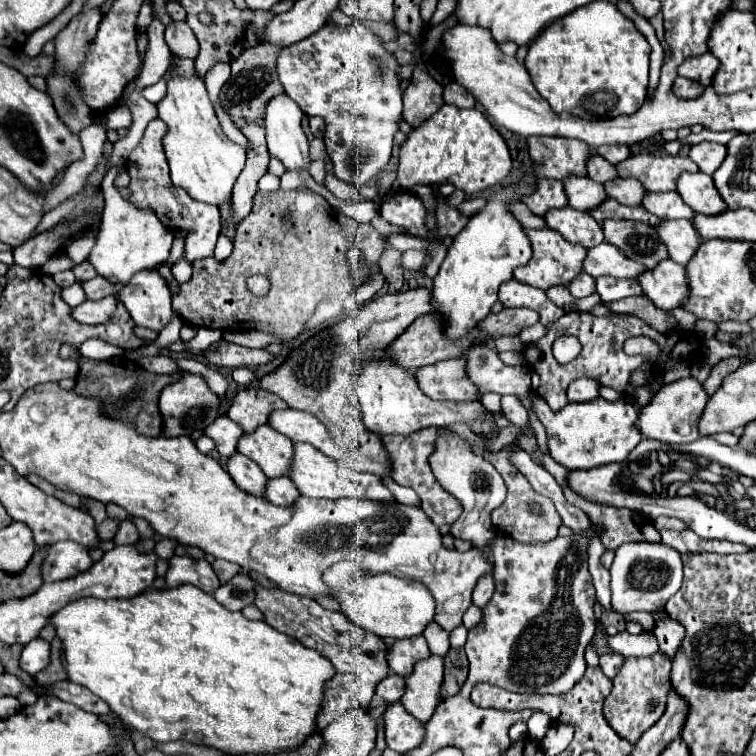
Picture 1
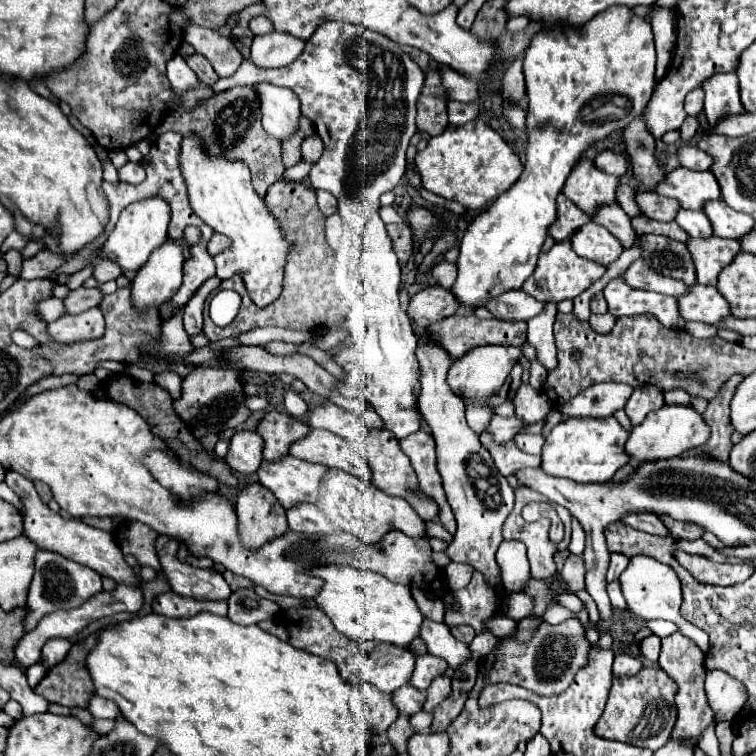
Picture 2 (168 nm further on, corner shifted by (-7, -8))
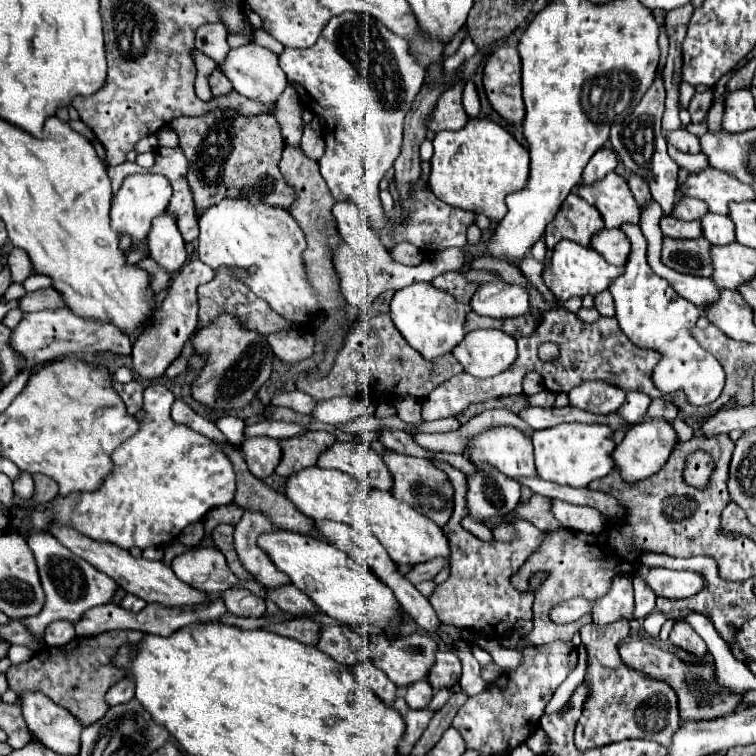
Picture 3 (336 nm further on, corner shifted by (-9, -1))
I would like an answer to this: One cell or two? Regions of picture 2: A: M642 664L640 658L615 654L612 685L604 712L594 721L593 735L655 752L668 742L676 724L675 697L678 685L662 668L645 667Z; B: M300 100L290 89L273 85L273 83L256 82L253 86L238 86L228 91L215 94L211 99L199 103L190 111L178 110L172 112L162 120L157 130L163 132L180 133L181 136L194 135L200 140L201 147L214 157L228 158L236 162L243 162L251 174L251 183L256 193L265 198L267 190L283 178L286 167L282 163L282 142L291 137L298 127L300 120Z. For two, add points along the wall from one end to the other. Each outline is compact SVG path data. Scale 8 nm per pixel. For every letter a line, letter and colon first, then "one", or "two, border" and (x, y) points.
A: two, border (644, 667), (642, 666), (634, 674), (613, 676)
B: two, border (253, 86), (252, 89), (255, 92), (256, 101), (259, 105), (261, 126), (280, 142)

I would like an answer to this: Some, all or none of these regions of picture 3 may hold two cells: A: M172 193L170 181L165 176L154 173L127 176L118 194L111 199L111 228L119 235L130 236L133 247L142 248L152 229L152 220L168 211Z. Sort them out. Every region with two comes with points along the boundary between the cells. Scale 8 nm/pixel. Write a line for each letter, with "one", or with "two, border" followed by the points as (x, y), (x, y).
A: one

